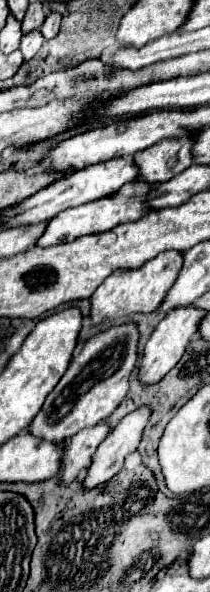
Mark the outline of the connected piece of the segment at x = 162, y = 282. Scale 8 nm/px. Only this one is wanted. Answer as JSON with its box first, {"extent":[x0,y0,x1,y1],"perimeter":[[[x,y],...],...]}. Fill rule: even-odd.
{"extent":[91,250,181,324],"perimeter":[[[167,250],[167,252],[161,252],[159,256],[155,256],[153,260],[145,262],[137,270],[113,272],[113,276],[105,278],[103,284],[91,296],[91,322],[101,324],[105,320],[115,320],[115,318],[137,314],[137,312],[149,314],[149,312],[157,310],[159,304],[163,302],[167,290],[177,280],[179,268],[181,268],[181,254],[175,250]]]}

